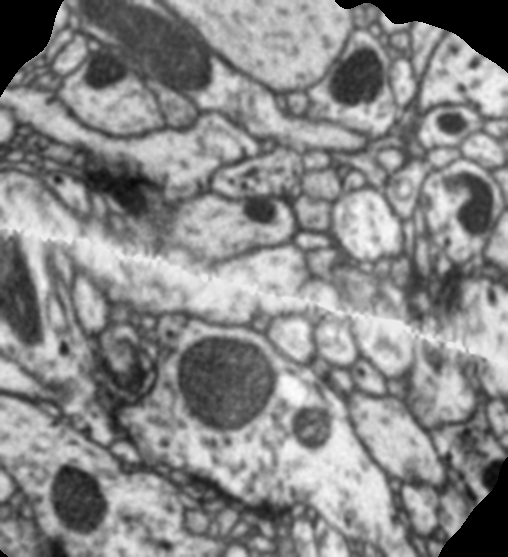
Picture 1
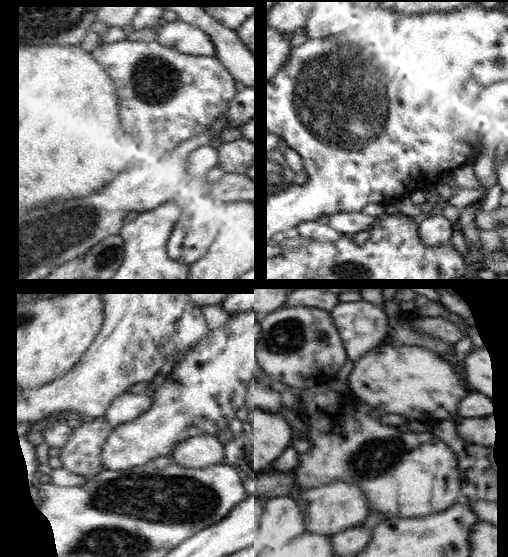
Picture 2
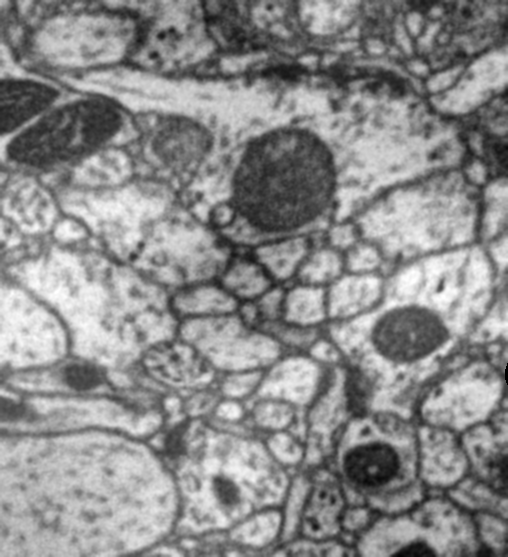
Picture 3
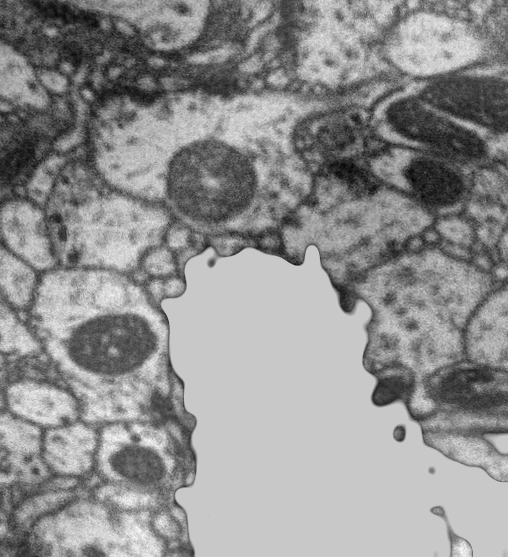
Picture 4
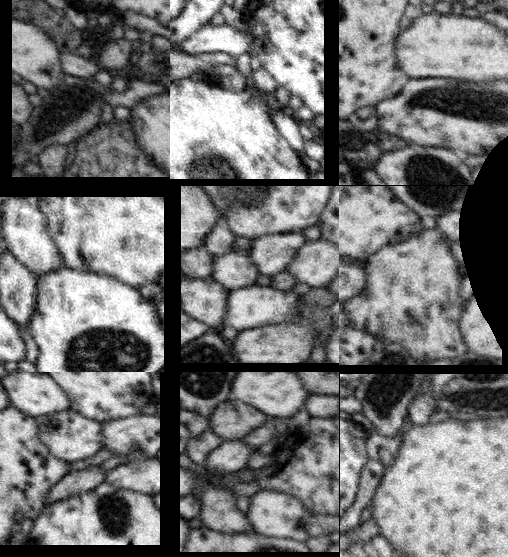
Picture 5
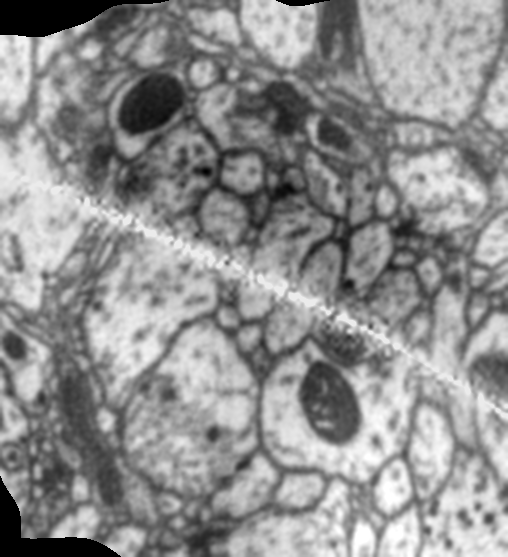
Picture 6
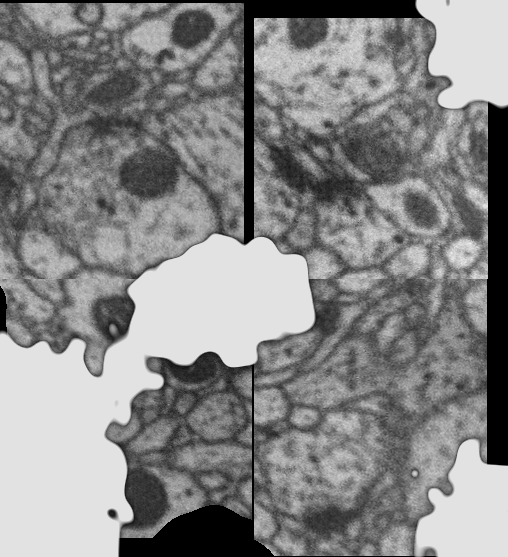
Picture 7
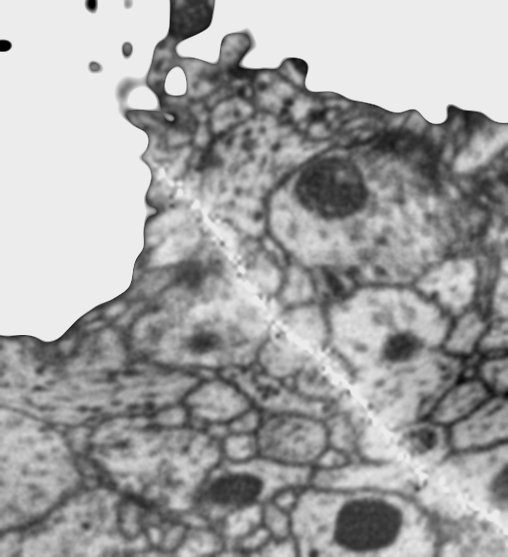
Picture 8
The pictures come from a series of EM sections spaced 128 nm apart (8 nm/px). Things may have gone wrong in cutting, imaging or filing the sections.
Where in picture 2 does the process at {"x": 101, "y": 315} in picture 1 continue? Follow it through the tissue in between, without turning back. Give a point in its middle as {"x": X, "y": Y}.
{"x": 202, "y": 450}

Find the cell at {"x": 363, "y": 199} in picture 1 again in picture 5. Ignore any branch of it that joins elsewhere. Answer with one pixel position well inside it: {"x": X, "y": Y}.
{"x": 276, "y": 392}

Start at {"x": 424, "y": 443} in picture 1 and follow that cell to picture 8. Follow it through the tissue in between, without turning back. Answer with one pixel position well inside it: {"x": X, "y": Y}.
{"x": 363, "y": 210}

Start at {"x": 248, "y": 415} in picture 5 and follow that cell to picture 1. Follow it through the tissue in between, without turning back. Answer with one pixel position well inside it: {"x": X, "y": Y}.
{"x": 323, "y": 183}

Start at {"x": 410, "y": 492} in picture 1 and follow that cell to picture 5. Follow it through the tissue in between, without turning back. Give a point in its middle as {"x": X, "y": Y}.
{"x": 22, "y": 223}

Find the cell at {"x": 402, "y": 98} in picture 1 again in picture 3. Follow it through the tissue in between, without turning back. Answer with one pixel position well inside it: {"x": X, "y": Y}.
{"x": 260, "y": 529}

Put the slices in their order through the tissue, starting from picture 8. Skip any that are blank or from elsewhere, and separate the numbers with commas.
8, 7, 6, 5, 4, 3, 2, 1

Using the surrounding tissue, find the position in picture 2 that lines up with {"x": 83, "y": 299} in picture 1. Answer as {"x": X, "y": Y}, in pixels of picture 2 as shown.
{"x": 207, "y": 447}

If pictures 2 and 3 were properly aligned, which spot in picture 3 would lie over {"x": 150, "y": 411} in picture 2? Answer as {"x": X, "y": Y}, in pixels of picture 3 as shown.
{"x": 95, "y": 222}

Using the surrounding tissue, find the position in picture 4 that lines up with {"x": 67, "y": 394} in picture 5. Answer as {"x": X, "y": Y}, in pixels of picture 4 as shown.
{"x": 79, "y": 405}

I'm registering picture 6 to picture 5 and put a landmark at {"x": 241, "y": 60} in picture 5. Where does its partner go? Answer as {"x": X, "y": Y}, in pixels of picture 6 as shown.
{"x": 46, "y": 294}

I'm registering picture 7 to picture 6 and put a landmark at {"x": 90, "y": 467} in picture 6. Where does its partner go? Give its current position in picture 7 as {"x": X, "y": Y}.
{"x": 74, "y": 91}

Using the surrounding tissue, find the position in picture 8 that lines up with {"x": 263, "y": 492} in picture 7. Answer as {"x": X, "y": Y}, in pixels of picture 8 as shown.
{"x": 228, "y": 497}

